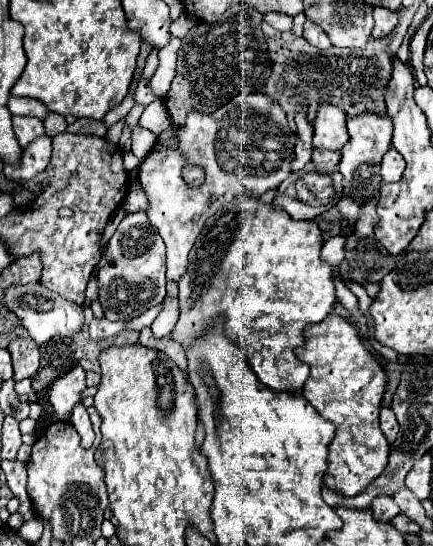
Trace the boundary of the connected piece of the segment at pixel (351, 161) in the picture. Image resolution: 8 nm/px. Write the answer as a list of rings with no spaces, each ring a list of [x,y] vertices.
[[[361,114],[347,120],[349,128],[349,144],[341,150],[341,162],[339,172],[343,174],[343,196],[349,196],[353,200],[361,200],[361,204],[367,202],[367,198],[373,198],[383,182],[379,174],[381,158],[391,146],[391,132],[393,124],[389,116],[377,116],[377,114]]]

